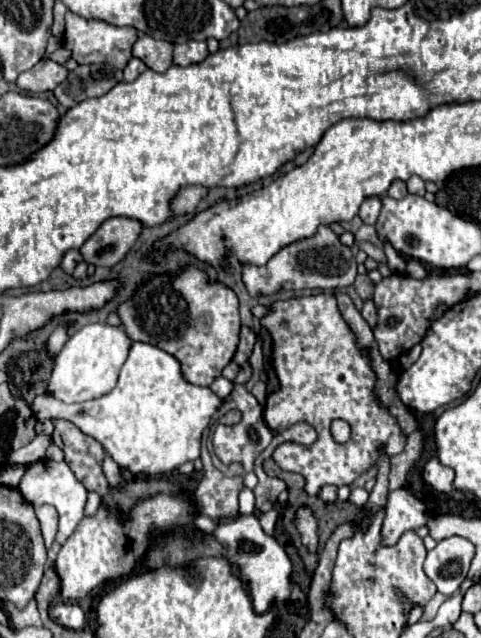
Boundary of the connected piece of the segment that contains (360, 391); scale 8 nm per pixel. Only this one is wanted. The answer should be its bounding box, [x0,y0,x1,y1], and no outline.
[262,291,406,495]

